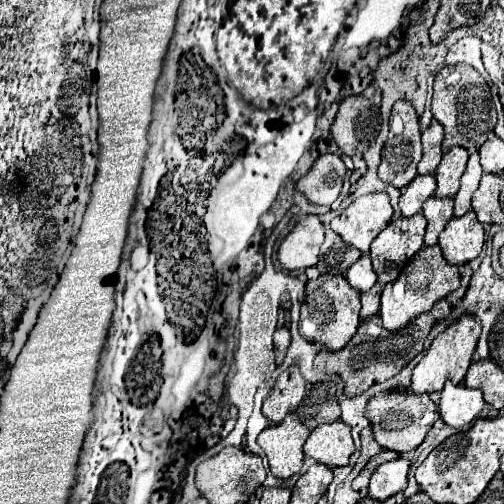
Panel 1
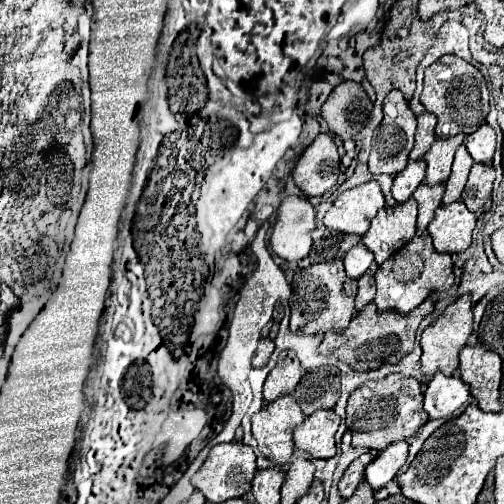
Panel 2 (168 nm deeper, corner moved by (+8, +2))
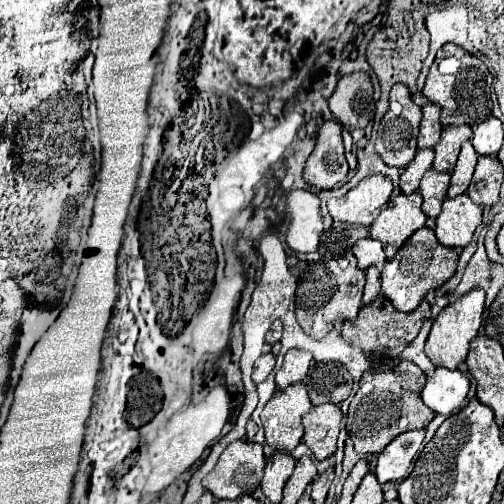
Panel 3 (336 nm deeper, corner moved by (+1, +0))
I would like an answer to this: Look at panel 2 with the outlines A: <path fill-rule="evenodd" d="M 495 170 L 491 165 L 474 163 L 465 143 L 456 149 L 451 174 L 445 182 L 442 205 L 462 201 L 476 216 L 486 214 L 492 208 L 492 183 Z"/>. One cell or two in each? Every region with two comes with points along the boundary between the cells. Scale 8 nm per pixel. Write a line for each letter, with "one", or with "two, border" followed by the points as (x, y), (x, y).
A: two, border (475, 163), (469, 169), (466, 183), (460, 194), (461, 200)

